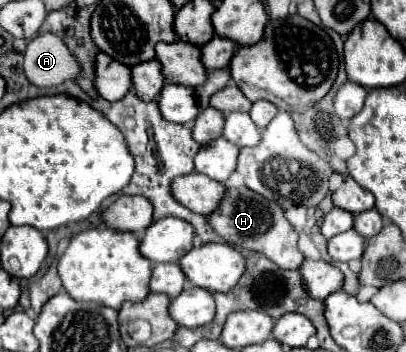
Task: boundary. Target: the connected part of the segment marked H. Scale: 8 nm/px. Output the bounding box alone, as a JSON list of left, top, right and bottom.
[208,187,304,269]

